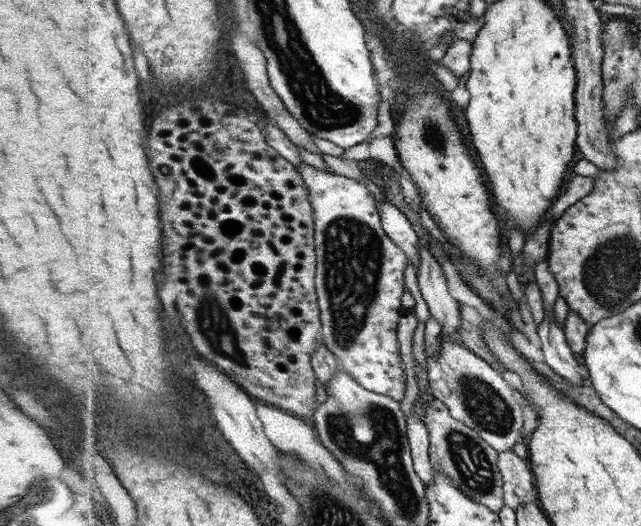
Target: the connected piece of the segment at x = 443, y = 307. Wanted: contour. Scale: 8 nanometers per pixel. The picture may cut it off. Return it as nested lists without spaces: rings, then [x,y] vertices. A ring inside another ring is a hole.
[[[420,244],[417,283],[431,315],[442,324],[442,335],[457,338],[460,324],[459,302],[448,291],[446,277],[427,246]]]

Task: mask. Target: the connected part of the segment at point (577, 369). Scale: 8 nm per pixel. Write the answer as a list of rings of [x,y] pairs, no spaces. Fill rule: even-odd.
[[[553,308],[545,312],[536,335],[548,367],[572,386],[584,386],[584,379],[587,376],[585,369],[567,343],[563,328],[555,321]]]

